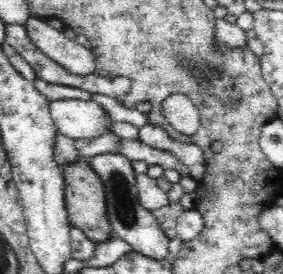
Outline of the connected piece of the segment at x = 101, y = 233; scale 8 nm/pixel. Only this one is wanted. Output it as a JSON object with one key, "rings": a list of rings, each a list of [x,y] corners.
{"rings":[[[79,159],[62,167],[65,210],[70,226],[80,228],[89,240],[103,242],[112,235],[111,225],[105,216],[105,189],[99,175],[91,169],[90,160]]]}

